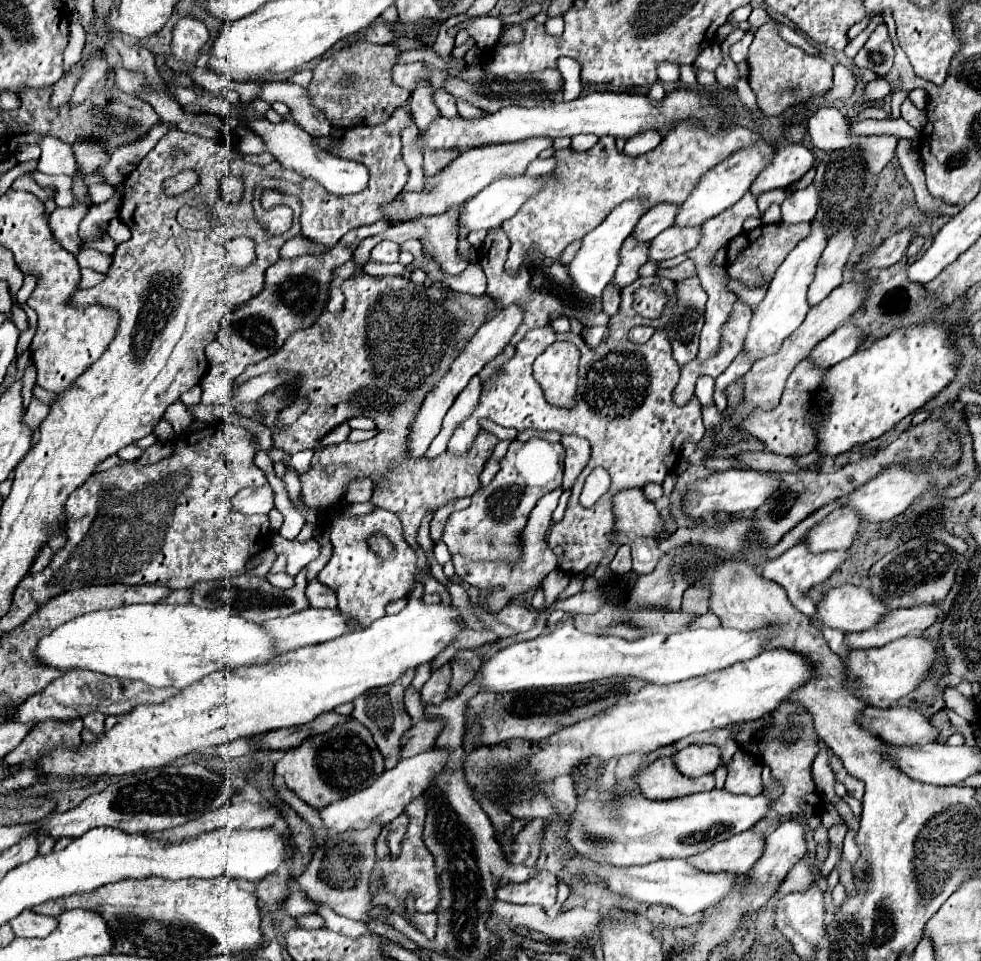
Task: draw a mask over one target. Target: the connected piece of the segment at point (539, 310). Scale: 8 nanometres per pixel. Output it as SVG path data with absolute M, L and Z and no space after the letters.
M489 230L481 248L477 250L479 264L483 266L483 272L487 276L487 294L497 298L497 308L505 308L509 304L519 304L525 310L523 324L511 338L511 344L515 346L531 328L543 327L551 322L551 314L561 314L567 318L577 318L585 328L591 326L607 326L609 316L605 312L593 312L595 298L589 294L581 294L577 286L573 286L573 280L569 278L569 270L559 260L547 260L545 254L539 254L539 250L529 250L525 256L525 262L521 264L517 274L505 272L505 258L507 258L509 242L503 230Z

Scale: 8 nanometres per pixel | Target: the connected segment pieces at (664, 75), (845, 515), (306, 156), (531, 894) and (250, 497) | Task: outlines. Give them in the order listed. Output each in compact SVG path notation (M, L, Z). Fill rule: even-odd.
M663 62L659 66L659 80L661 82L677 82L680 78L679 65Z
M841 506L833 510L823 522L815 524L809 534L805 536L809 548L813 552L827 552L827 550L847 550L849 544L853 544L853 538L857 536L861 528L861 518L849 510L849 506Z
M251 118L249 126L255 134L259 134L265 140L267 150L275 156L277 162L281 162L283 166L287 166L287 168L291 168L303 176L317 180L327 192L339 194L339 196L341 194L355 194L367 186L369 172L363 164L357 164L353 160L343 160L343 158L337 158L325 150L319 150L313 144L313 138L303 128L299 128L297 124L291 124L287 120L281 124L271 124L267 118L255 118L255 120Z
M541 870L535 880L523 884L501 882L495 890L495 896L497 900L511 904L539 904L549 912L557 902L557 876Z
M269 484L259 488L243 488L233 498L235 510L241 514L269 514L273 510L273 490Z

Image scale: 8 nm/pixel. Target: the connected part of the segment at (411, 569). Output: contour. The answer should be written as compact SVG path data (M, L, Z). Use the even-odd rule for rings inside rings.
M377 508L371 514L365 516L347 516L347 514L337 514L331 518L329 522L329 538L333 542L333 554L329 564L317 574L317 580L325 586L329 586L331 590L335 590L337 600L339 600L339 610L343 614L353 614L353 618L359 620L359 624L365 628L369 624L373 624L377 618L385 616L385 606L391 600L397 598L405 598L415 582L415 569L417 555L414 550L409 548L409 544L403 538L403 528L397 515L380 508ZM373 532L383 532L397 548L397 554L391 559L379 558L373 551L367 548L367 536Z

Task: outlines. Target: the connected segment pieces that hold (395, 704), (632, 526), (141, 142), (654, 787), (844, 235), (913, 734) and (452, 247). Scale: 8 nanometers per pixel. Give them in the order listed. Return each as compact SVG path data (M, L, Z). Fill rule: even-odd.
M407 670L407 674L403 674L403 678L399 678L397 682L389 684L389 686L381 686L377 690L369 690L367 694L359 696L353 700L355 710L353 710L353 718L357 718L363 726L367 726L375 738L375 744L381 752L381 756L385 758L385 770L397 766L397 762L401 760L401 738L405 734L405 730L409 730L413 726L413 720L409 718L409 714L405 712L403 706L403 694L405 688L413 682L415 678L415 670Z
M631 488L631 490L625 490L621 494L615 496L613 500L615 504L615 518L617 518L617 534L615 534L615 544L613 548L607 552L605 560L601 560L603 566L609 566L609 562L613 560L613 554L617 550L617 546L621 544L629 544L631 546L631 556L633 556L633 572L635 574L649 574L653 572L653 566L657 566L657 558L661 558L661 552L659 550L659 542L667 536L663 536L663 518L659 516L657 508L653 502L645 500L643 496L643 490L637 490L637 488Z
M157 122L157 126L153 126L153 130L149 134L145 134L145 138L139 138L137 142L131 142L129 146L119 146L111 154L109 162L99 172L103 182L111 184L111 186L117 186L119 182L123 182L123 178L141 162L141 158L147 156L147 152L157 144L157 140L173 128L175 128L175 124Z
M659 758L649 764L635 780L641 794L649 800L673 800L679 796L689 796L715 788L715 776L705 774L701 778L683 776L673 758Z
M843 226L843 230L837 230L831 238L827 248L821 254L821 260L817 264L817 274L813 284L809 286L809 304L815 306L819 304L825 296L831 294L833 288L841 286L843 278L843 268L849 260L849 254L855 246L855 236L853 236L853 228L851 226Z
M869 706L861 714L861 724L895 746L925 746L929 742L939 742L939 730L923 716L921 710L915 708L893 706L889 710L881 710Z
M445 210L445 214L389 226L377 238L379 242L391 240L397 244L403 244L409 238L423 240L431 256L441 264L441 268L447 274L455 276L465 270L465 260L457 258L457 230L453 230L453 214L457 214L457 210Z

